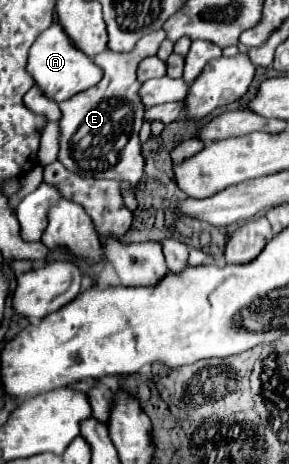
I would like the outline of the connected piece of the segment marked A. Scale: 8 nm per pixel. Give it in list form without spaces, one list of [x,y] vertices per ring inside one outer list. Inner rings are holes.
[[[53,23],[33,43],[33,47],[29,51],[27,73],[33,77],[35,85],[41,89],[41,93],[57,103],[67,101],[73,95],[77,95],[77,93],[81,93],[81,91],[85,91],[101,81],[101,69],[91,59],[87,59],[87,55],[83,55],[81,51],[77,51],[73,47],[73,43],[63,33],[59,23]]]

